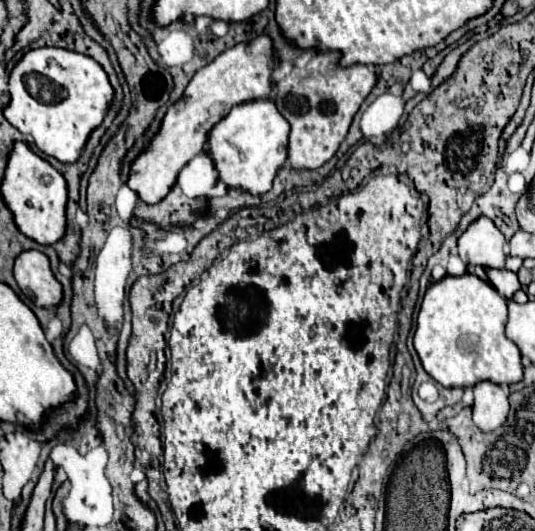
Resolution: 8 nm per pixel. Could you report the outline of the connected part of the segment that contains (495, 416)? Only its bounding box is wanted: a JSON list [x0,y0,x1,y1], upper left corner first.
[473,382,509,432]

